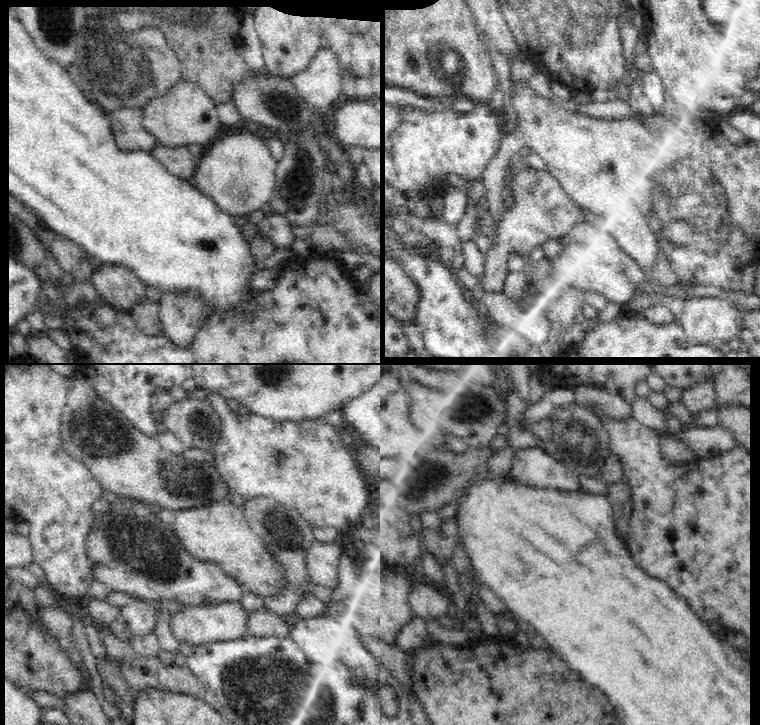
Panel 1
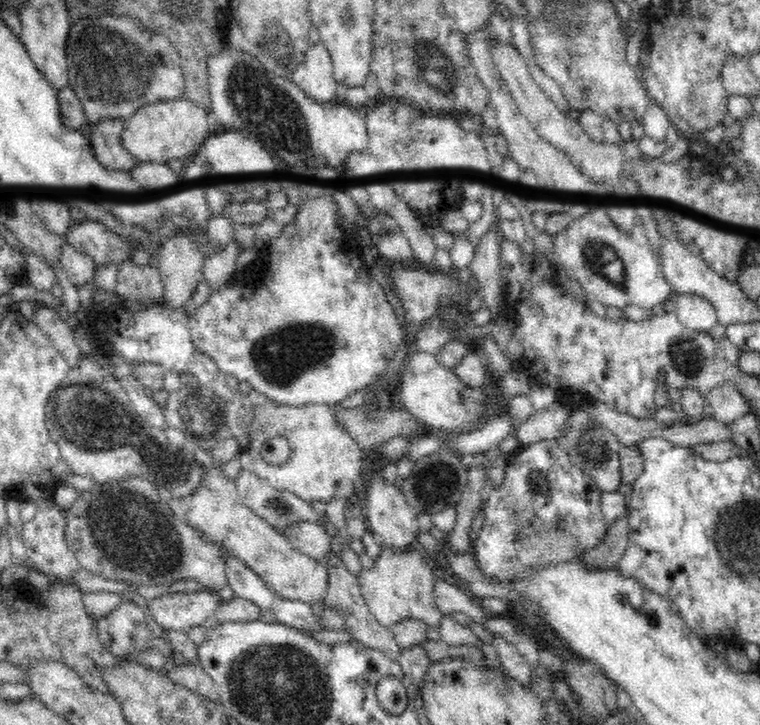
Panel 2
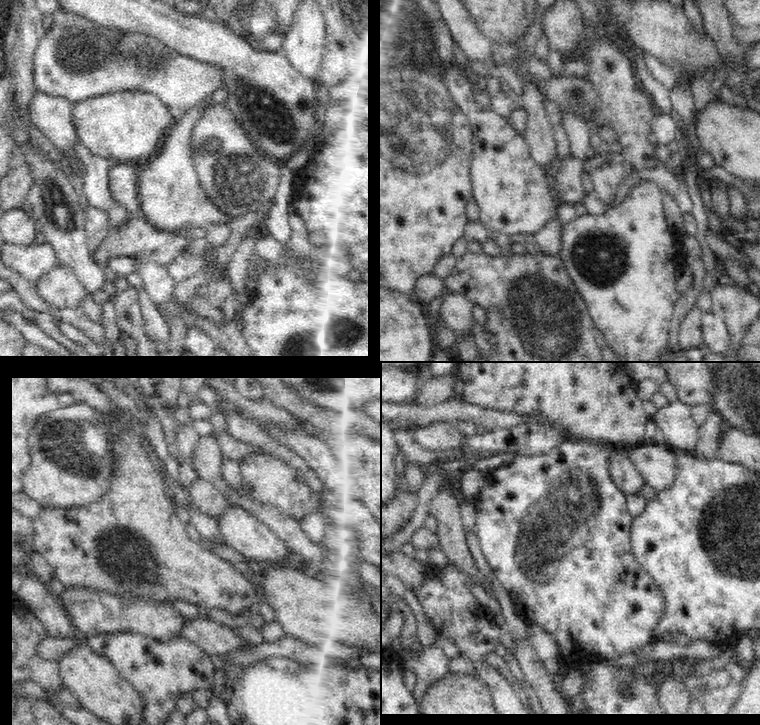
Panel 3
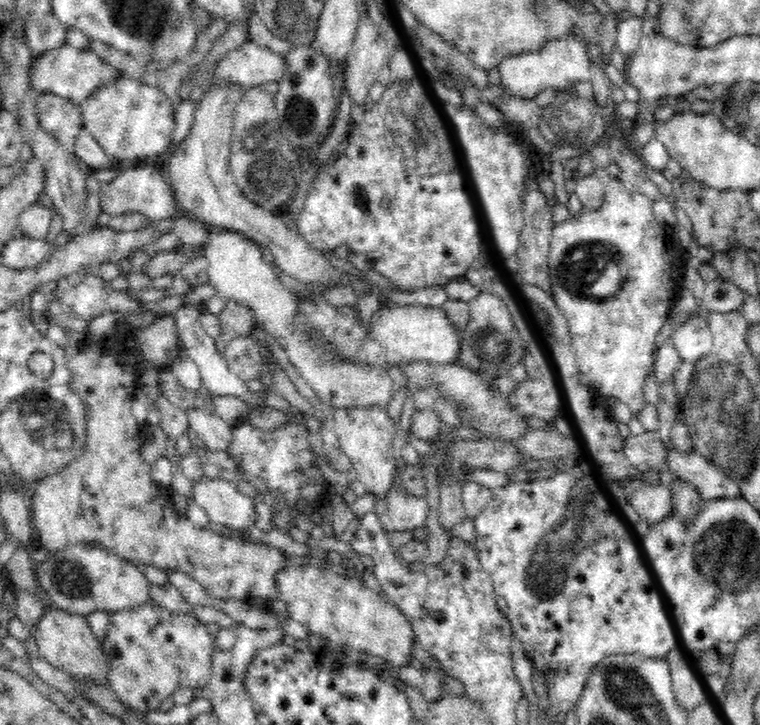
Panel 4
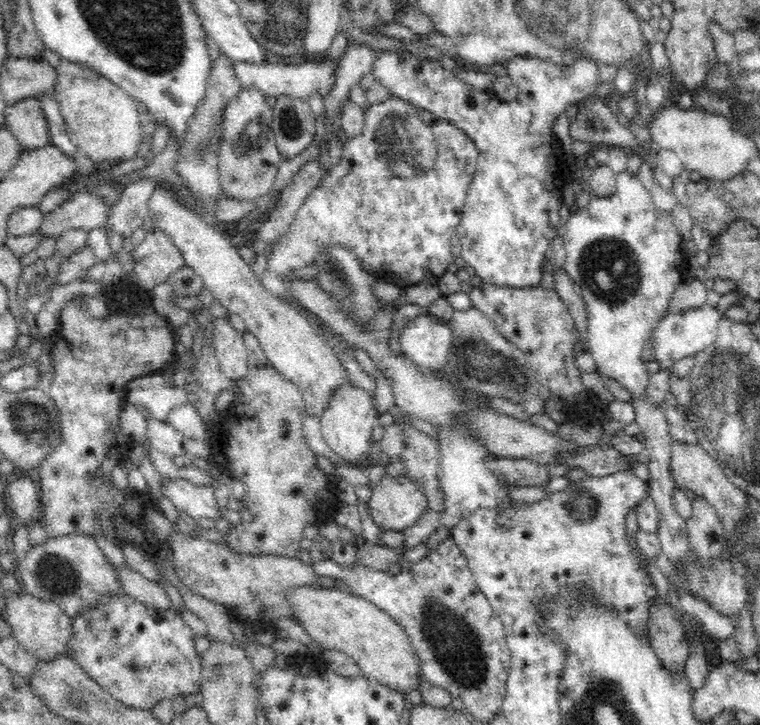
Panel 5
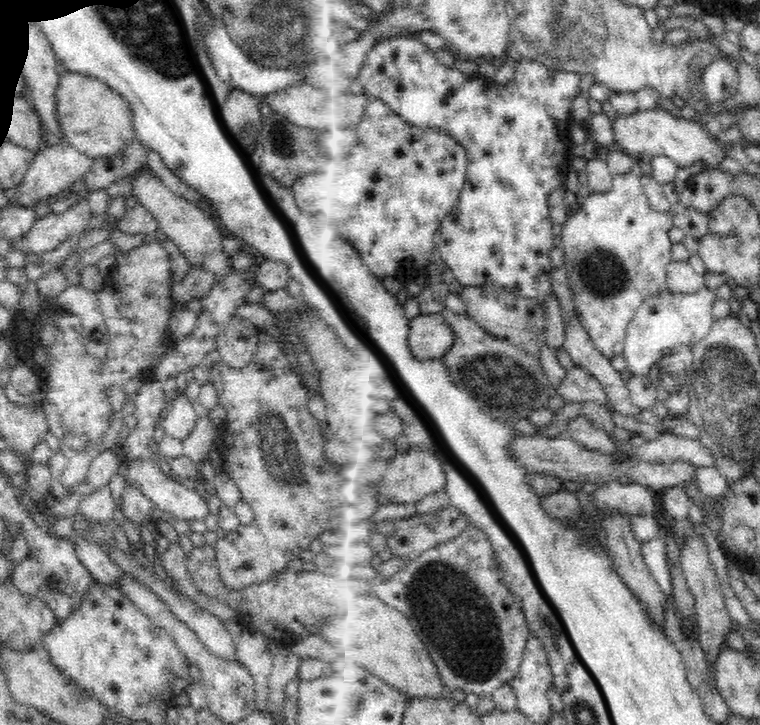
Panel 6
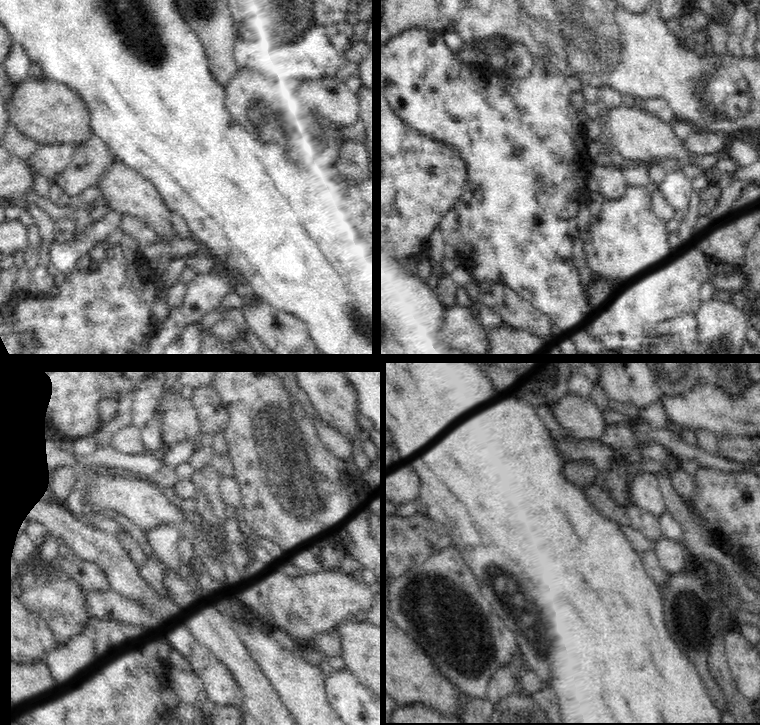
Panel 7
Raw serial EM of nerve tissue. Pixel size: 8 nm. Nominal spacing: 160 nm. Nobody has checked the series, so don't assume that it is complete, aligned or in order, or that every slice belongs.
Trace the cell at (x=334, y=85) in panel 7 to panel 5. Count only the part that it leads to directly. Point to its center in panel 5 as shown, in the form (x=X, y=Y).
(x=306, y=81)

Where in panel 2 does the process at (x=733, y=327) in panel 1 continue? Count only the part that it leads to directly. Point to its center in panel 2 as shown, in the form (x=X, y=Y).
(x=696, y=313)

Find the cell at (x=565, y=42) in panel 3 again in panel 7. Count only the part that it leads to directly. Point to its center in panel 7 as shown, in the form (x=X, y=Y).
(x=527, y=154)

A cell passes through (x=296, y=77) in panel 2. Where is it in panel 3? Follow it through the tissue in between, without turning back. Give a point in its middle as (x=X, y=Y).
(x=305, y=42)

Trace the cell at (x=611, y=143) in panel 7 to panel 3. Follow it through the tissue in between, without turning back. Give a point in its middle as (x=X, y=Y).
(x=749, y=147)

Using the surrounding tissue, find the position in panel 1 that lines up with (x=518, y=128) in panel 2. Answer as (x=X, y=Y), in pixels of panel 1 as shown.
(x=520, y=110)

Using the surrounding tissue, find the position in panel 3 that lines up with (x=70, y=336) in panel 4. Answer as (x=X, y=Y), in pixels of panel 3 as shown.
(x=50, y=338)

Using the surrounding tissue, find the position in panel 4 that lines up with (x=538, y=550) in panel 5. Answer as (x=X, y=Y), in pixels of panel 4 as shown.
(x=551, y=544)

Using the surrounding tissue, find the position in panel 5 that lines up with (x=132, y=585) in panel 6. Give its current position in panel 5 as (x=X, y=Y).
(x=127, y=580)

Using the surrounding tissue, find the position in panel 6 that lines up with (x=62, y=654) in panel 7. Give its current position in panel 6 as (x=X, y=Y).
(x=41, y=627)

